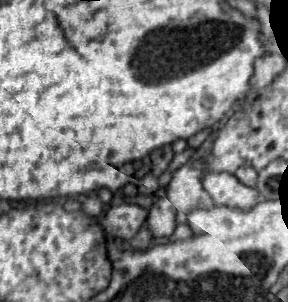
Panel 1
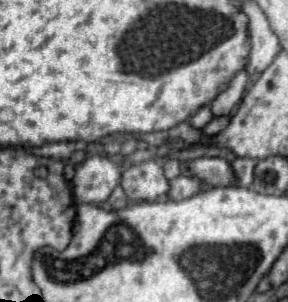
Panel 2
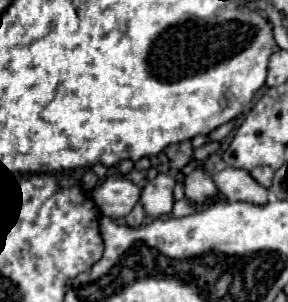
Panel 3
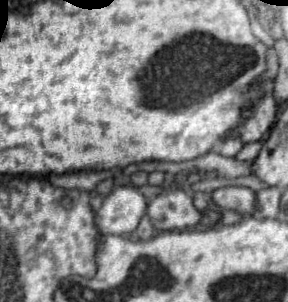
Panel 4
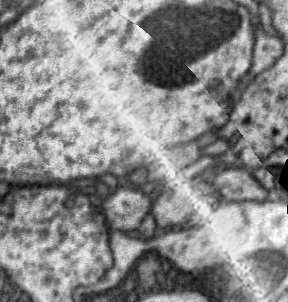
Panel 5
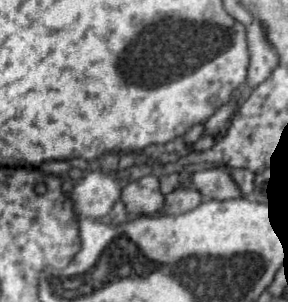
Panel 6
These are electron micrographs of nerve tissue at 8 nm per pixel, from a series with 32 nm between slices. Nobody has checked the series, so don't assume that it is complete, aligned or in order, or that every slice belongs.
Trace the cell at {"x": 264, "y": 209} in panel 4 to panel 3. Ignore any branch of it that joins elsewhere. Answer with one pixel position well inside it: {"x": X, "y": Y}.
{"x": 262, "y": 175}

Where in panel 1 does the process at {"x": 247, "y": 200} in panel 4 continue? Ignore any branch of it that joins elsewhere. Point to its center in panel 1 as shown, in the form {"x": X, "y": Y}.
{"x": 225, "y": 189}

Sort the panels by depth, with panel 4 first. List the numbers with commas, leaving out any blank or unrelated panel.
4, 2, 6, 5, 3, 1

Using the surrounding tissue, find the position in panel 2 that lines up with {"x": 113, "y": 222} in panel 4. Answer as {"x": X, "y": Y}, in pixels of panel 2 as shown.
{"x": 85, "y": 191}

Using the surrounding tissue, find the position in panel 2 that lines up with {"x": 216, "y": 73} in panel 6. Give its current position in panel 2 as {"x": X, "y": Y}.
{"x": 221, "y": 61}

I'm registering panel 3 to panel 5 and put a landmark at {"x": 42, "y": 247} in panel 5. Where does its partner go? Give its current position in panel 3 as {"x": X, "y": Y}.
{"x": 30, "y": 235}

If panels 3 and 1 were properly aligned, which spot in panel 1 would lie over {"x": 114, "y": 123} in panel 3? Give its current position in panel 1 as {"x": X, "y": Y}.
{"x": 96, "y": 129}

